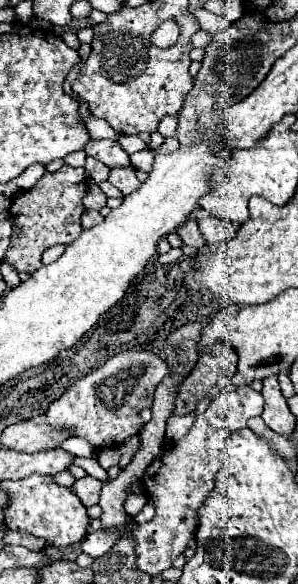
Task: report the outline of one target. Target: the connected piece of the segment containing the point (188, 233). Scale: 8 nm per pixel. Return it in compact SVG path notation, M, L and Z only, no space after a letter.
M192 219L186 221L186 223L182 223L182 227L176 233L180 235L180 239L182 239L184 245L192 245L192 247L200 249L206 243L204 237L202 237L202 233L200 233L200 229L196 227L196 221L192 221Z

